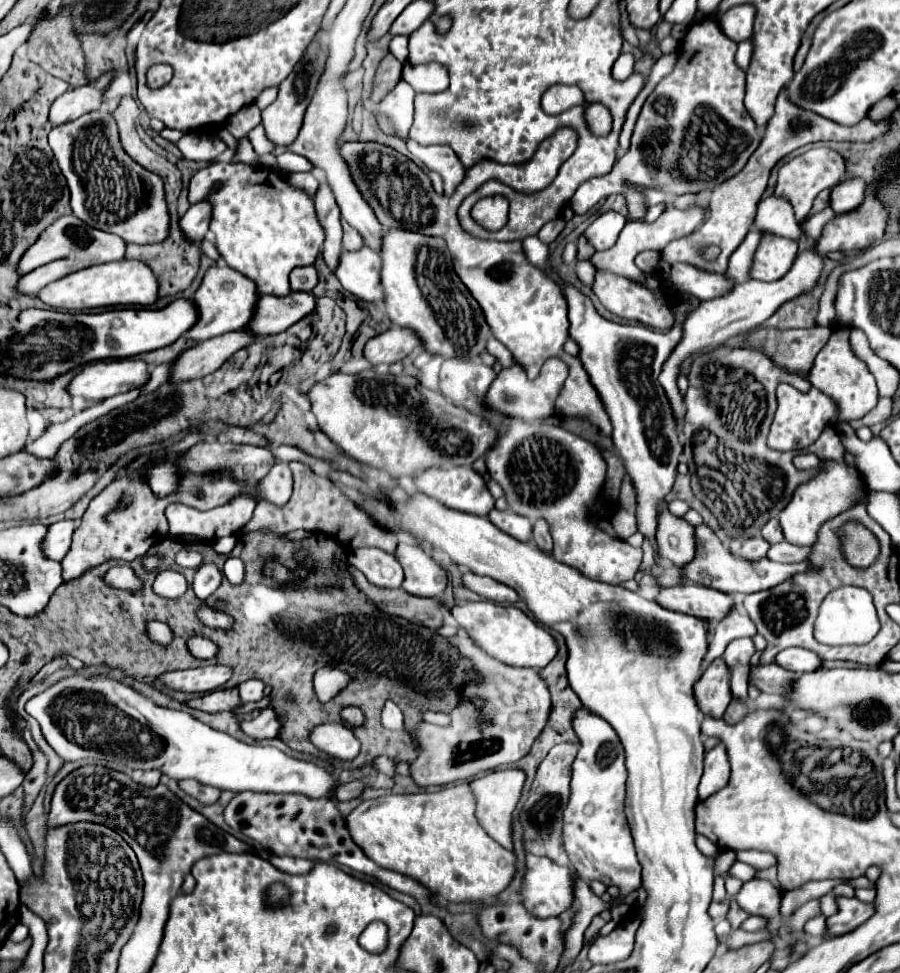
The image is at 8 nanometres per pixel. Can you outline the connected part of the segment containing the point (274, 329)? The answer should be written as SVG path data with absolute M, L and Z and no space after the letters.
M291 291L285 297L263 295L255 311L255 319L247 327L255 327L261 337L271 333L281 333L293 323L301 321L305 315L315 311L315 295L303 291Z

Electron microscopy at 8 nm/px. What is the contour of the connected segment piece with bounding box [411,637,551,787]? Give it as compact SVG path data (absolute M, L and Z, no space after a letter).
M453 637L449 643L455 643L461 655L473 661L481 679L479 683L465 687L463 701L457 711L451 713L451 727L437 727L429 723L421 723L417 727L417 741L423 751L411 763L411 775L421 787L469 779L481 771L523 759L541 735L551 713L549 687L537 669L503 665L501 661L489 657L469 637Z

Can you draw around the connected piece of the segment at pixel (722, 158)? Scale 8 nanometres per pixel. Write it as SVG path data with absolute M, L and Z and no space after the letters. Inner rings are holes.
M703 19L689 29L685 35L685 51L673 73L659 81L649 97L649 105L643 105L641 109L631 147L617 163L619 171L589 179L573 195L571 207L577 215L589 211L607 195L623 193L629 211L627 219L641 221L647 213L645 193L631 187L663 189L673 195L701 193L721 185L745 167L759 147L761 137L743 105L745 71L737 67L735 51L737 43L731 43L713 19ZM703 107L711 107L715 113Z

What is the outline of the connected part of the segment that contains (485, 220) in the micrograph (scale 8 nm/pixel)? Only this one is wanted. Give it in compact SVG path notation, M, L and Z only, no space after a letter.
M501 195L485 197L475 203L471 217L487 231L499 231L509 221L509 201Z

